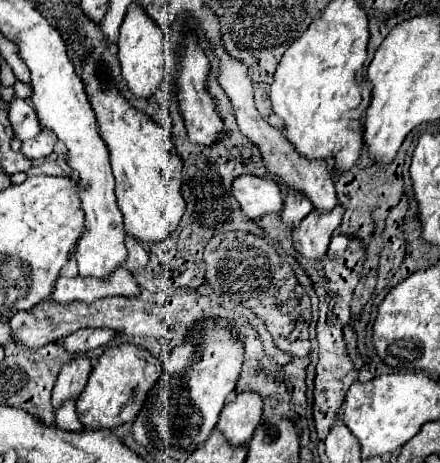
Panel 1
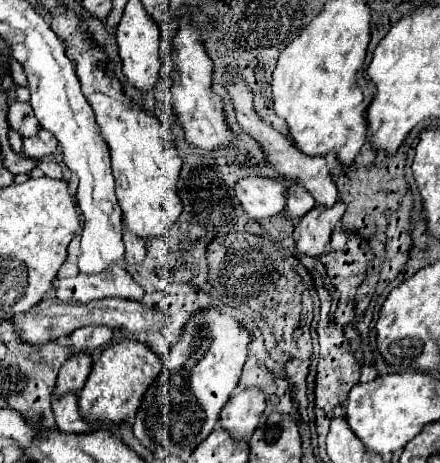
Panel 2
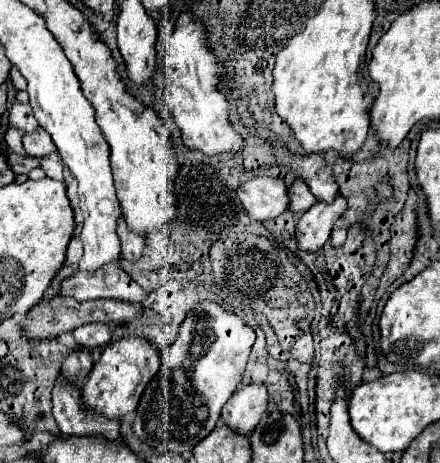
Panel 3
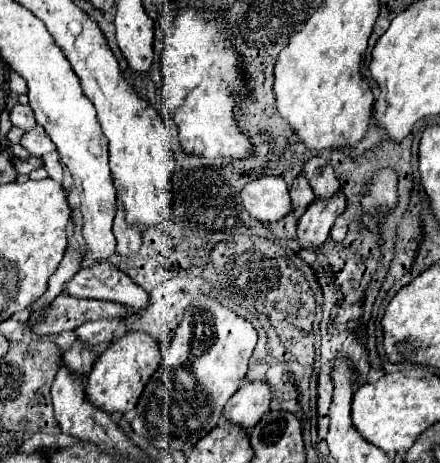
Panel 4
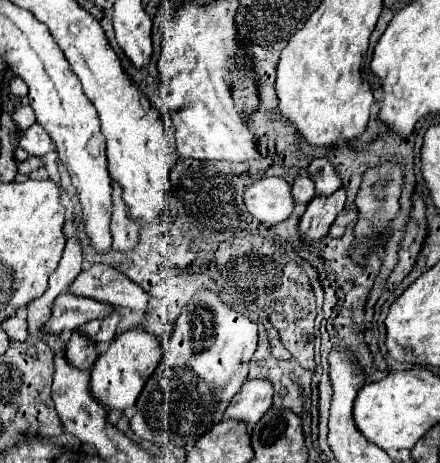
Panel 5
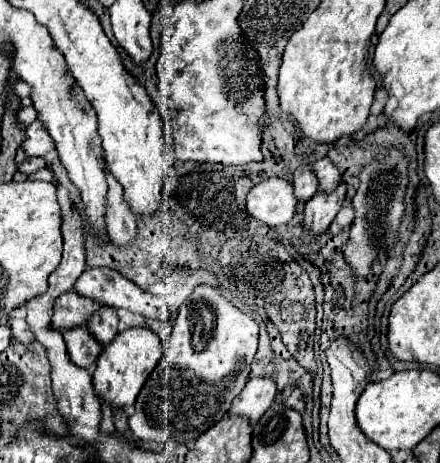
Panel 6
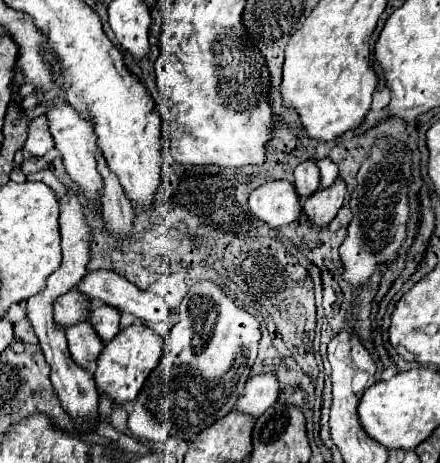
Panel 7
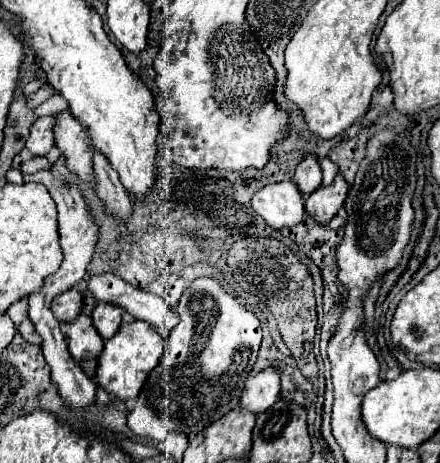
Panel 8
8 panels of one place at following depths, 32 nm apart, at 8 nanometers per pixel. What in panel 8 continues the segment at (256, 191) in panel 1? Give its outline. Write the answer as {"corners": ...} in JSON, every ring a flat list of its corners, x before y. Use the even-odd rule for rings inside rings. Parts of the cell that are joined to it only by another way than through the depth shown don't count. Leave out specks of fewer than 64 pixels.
{"corners":[[274,182,260,188,252,200,252,210,272,228,294,226,304,218,304,198,294,182]]}

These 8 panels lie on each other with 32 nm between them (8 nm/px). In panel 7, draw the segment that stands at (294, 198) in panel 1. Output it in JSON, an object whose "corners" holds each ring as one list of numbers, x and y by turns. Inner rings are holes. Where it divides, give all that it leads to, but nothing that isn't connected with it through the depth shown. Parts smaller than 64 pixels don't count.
{"corners":[[314,162,298,164,298,168,294,170,294,188,302,200,312,196,320,188,320,176]]}

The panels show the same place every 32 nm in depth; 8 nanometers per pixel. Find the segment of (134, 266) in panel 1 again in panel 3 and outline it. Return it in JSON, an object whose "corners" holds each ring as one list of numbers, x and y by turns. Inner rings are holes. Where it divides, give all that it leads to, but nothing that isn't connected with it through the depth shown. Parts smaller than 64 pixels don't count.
{"corners":[[122,216,118,222,118,232,120,232,120,242,122,242,122,258,126,260,138,260,144,250,144,236,134,234,126,228]]}

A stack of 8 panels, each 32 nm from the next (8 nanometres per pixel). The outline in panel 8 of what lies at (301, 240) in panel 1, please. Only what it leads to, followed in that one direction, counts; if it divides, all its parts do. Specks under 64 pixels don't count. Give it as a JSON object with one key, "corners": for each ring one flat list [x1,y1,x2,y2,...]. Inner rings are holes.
{"corners":[[338,174,330,186,320,186,306,198,304,202,306,214,320,224,328,224,342,208,346,194,348,194,348,184,342,178,342,174]]}

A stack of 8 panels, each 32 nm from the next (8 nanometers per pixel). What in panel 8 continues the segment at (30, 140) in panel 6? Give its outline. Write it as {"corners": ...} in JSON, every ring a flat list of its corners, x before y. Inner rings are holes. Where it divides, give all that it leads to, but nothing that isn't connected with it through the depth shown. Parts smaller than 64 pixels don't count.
{"corners":[[38,118,32,124,30,136,28,136,28,142,26,142,26,150,32,156,46,156,50,152,50,148,54,146,52,124,54,124,54,120,50,120,50,118]]}

